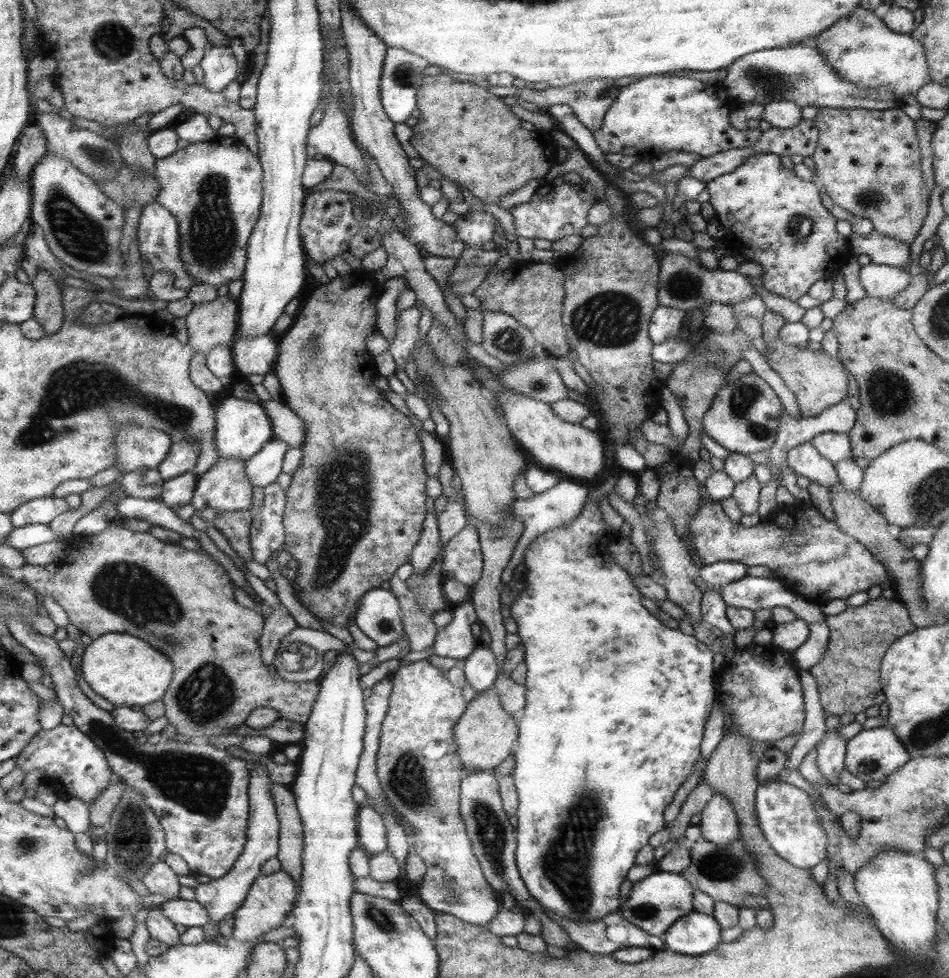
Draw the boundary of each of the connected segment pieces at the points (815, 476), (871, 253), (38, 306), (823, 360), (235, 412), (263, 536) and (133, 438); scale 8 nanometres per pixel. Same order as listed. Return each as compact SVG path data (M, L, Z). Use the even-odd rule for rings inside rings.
M811 442L793 447L785 453L785 461L796 475L805 476L809 481L825 486L827 490L839 483L834 463L823 458Z
M875 229L867 235L851 234L849 237L853 256L866 254L871 263L899 268L910 260L907 244L881 235Z
M39 269L37 276L32 280L37 289L34 318L45 328L47 336L53 336L65 324L62 288L49 272Z
M782 339L767 342L765 345L765 361L769 368L779 375L789 392L795 396L799 408L799 416L817 416L822 410L846 400L847 374L845 367L837 360L825 354L813 352L806 348L788 346Z
M233 396L218 401L215 407L215 446L218 447L218 458L239 458L247 460L273 437L273 426L261 404L238 399Z
M277 483L268 484L263 487L262 505L253 516L253 523L250 525L250 547L253 548L252 561L264 564L275 552L285 544L285 527L283 516L285 516L286 493Z
M127 423L121 425L115 437L115 444L119 454L115 467L124 475L143 466L156 468L161 464L163 458L170 452L171 437L157 429Z

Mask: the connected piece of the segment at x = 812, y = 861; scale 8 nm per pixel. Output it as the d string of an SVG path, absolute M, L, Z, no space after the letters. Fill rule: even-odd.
M779 780L758 783L754 809L757 811L758 827L779 858L800 869L813 868L825 858L827 837L807 793Z

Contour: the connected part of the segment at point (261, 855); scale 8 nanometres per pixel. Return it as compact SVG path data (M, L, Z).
M256 761L253 768L249 768L249 828L246 830L245 848L225 877L200 880L197 887L194 888L195 900L203 905L207 917L209 917L209 920L201 926L203 941L215 941L216 934L219 933L218 922L237 910L237 907L247 896L251 883L260 875L261 864L271 856L276 856L278 851L278 820L275 814L275 805L273 805L273 797L269 793L271 782L268 770L261 761Z

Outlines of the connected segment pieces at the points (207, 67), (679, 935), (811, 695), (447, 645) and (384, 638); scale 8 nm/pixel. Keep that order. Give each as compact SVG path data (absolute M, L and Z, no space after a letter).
M210 46L203 54L199 66L203 69L202 86L210 92L221 93L225 86L236 79L237 62L229 46Z
M695 910L678 918L666 930L662 941L664 948L687 956L710 953L721 944L718 921L713 915L701 914Z
M798 670L801 692L803 694L803 724L801 734L788 754L784 764L787 769L796 769L802 758L822 738L826 727L825 716L819 702L819 693L815 678L806 670Z
M470 598L461 604L450 607L453 614L452 621L445 627L438 628L433 646L425 652L409 652L398 659L398 668L407 662L425 660L429 655L453 658L453 660L465 660L467 654L475 650L480 644L479 640L473 637L470 626L478 621L473 604Z
M369 590L358 603L353 620L378 647L389 646L403 635L402 610L390 590Z

